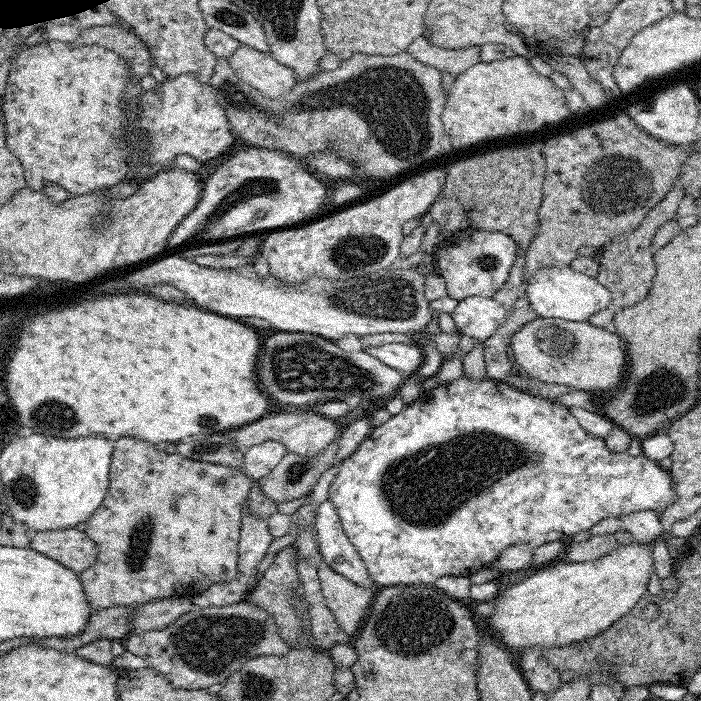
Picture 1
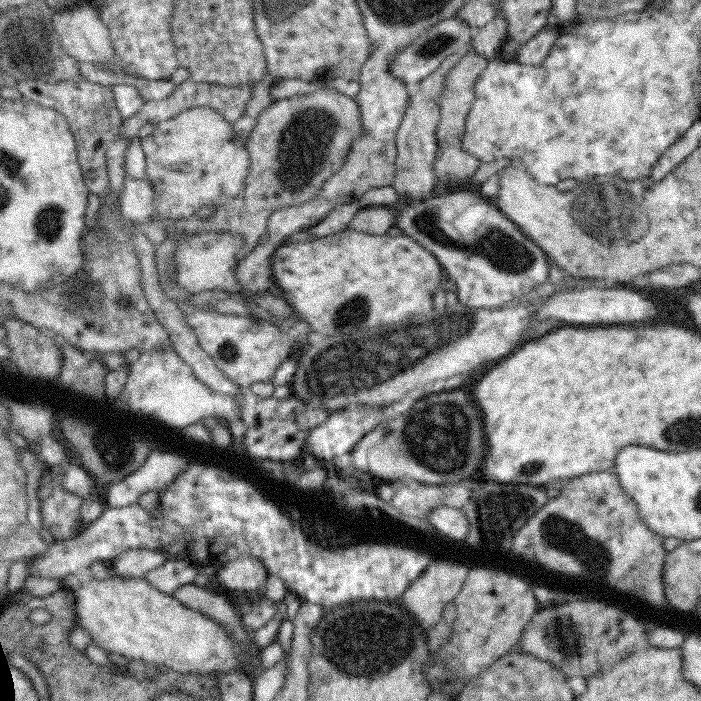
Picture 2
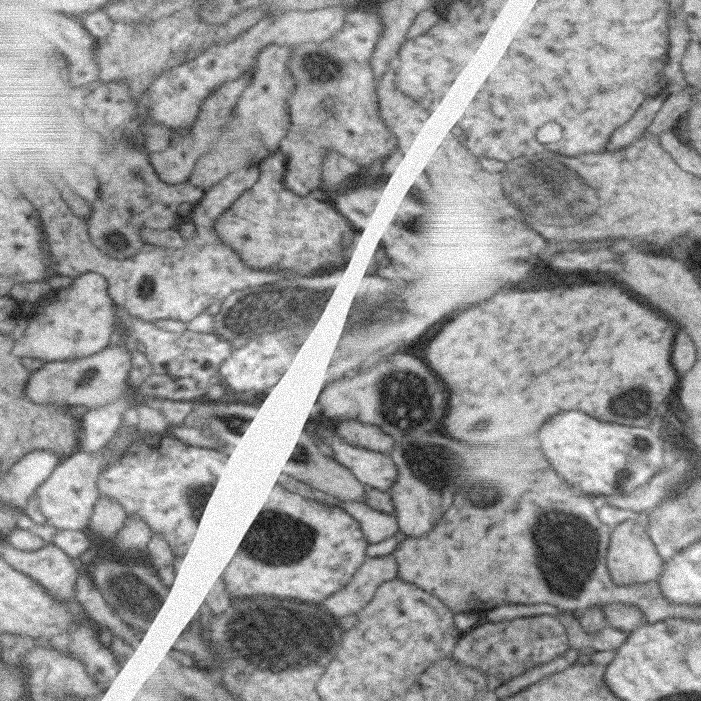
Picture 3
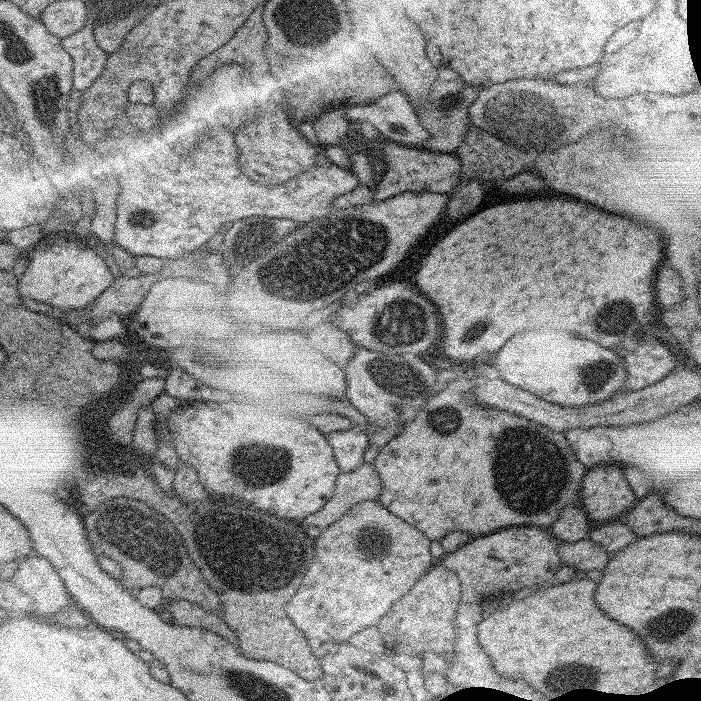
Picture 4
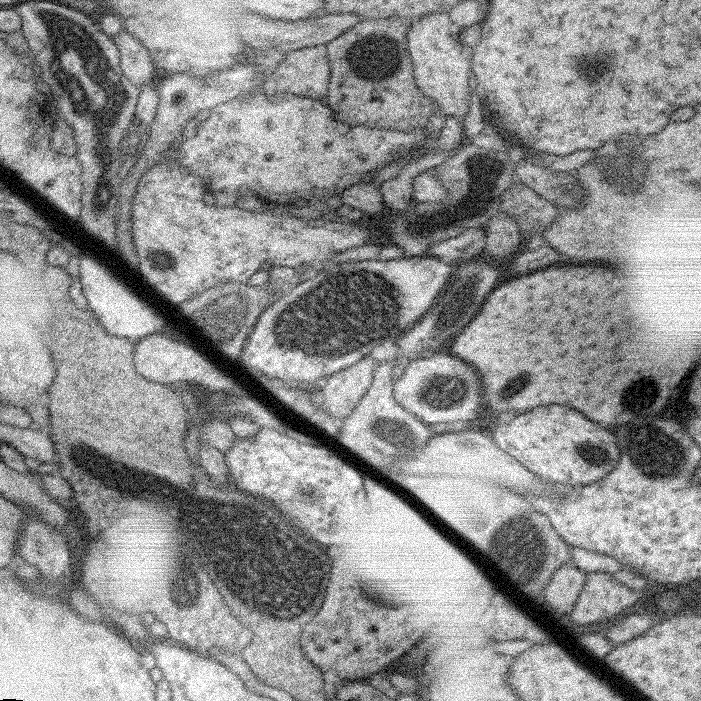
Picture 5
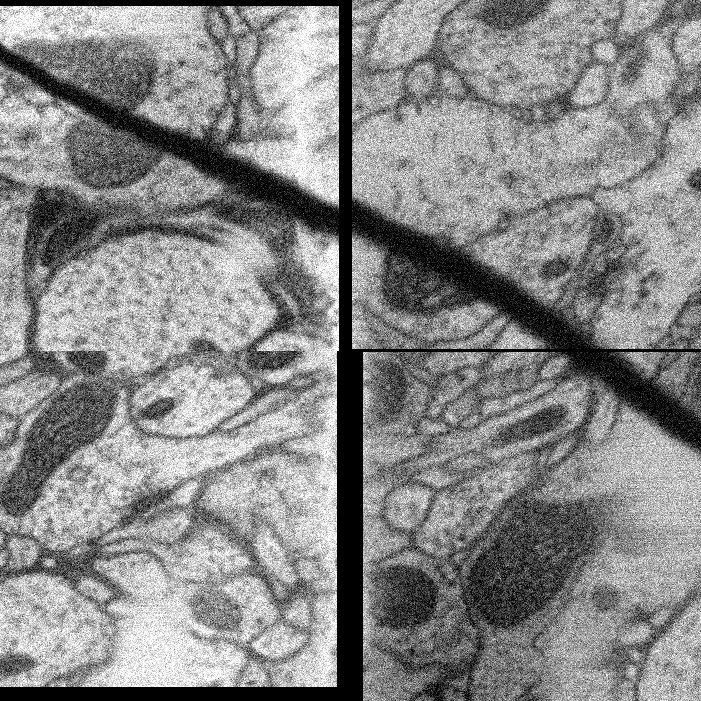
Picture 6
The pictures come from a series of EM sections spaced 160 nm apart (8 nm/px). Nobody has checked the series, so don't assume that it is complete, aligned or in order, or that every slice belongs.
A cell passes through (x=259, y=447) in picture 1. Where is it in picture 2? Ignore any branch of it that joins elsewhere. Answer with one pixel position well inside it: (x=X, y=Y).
(x=452, y=522)

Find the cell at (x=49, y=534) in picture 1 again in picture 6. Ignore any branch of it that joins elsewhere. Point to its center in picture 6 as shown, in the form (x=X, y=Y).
(x=142, y=577)

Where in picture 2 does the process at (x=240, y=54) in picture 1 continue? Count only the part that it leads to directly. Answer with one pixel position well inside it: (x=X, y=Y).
(x=417, y=151)

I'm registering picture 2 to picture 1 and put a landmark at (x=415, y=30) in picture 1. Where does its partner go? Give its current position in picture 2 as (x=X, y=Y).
(x=276, y=66)

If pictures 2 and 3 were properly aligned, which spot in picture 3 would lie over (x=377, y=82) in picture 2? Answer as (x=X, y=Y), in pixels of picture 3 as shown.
(x=290, y=43)

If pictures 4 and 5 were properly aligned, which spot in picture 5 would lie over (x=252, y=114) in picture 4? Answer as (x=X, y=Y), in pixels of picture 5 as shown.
(x=293, y=168)

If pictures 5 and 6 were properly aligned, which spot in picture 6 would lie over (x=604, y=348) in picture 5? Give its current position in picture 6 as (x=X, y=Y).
(x=134, y=330)

